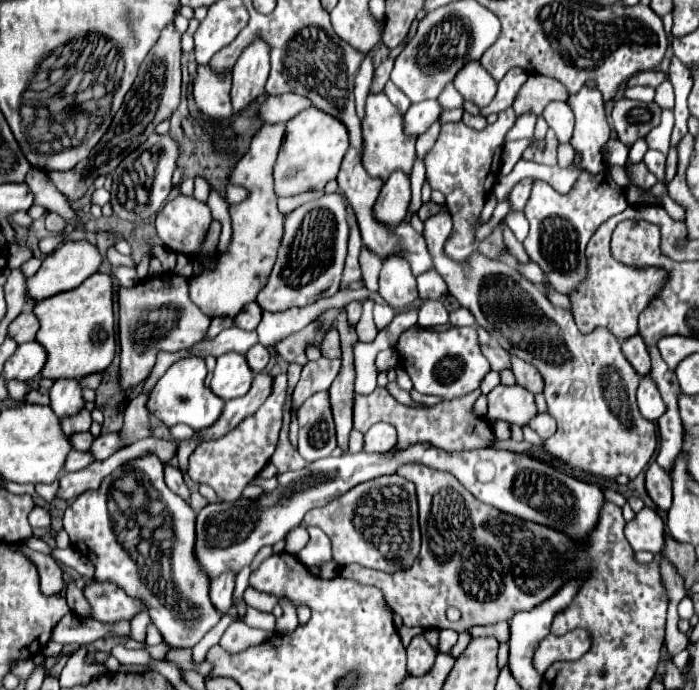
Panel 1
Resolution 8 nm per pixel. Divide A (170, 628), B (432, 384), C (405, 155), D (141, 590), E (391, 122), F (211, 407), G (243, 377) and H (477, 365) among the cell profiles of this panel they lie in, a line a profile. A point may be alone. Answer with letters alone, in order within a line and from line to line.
A D
B H
C E
F
G

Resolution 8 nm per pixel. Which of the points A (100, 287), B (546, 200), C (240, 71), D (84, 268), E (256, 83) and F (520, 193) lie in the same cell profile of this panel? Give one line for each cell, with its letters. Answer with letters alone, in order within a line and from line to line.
A
B
C E
D
F

